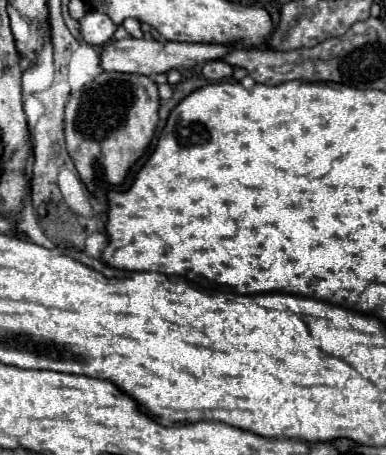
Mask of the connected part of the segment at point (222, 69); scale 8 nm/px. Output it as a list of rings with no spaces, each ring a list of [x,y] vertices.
[[[208,61],[202,69],[202,75],[212,81],[222,81],[222,79],[230,79],[232,71],[234,71],[234,67],[224,61]]]

